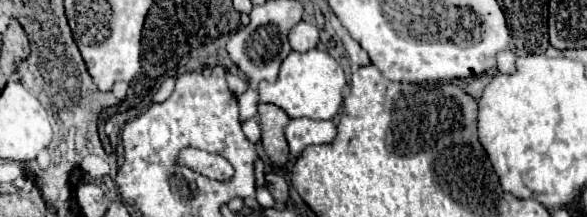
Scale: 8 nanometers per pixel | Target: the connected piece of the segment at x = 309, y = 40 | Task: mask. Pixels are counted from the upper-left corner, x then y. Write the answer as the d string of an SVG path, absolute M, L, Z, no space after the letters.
M305 21L297 23L291 31L289 31L289 43L293 47L293 51L297 53L307 53L311 49L317 47L319 43L319 31L315 25L309 25Z

